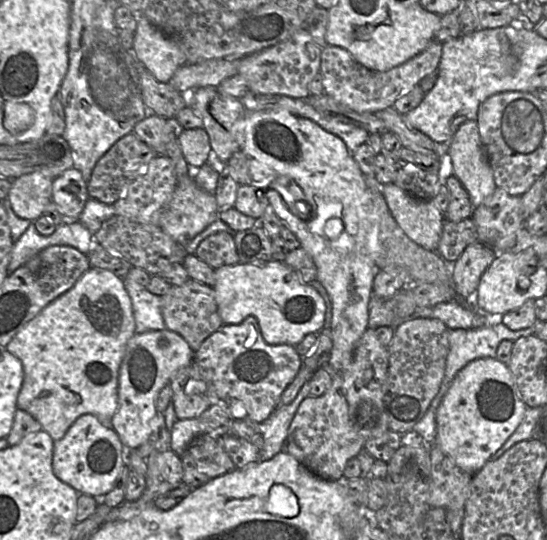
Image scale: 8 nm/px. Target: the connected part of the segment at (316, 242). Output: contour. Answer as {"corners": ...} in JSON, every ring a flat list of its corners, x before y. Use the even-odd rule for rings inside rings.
{"corners":[[268,109,268,110,260,110,260,111,252,111,245,112,245,114,237,120,232,128,231,135,237,140,240,151,243,153,247,160,248,170,251,178,251,185,256,188,260,188,263,190,264,196,273,209,274,213,285,223,289,229,293,232,296,238,300,242,300,246,308,252,311,256,316,269,317,269,317,281,319,281,323,287,326,289,328,296,332,305,332,320,330,324,330,330,332,335,333,346,330,352,329,360,327,363,327,367,333,373,341,373,342,370,347,367,349,362,353,357,354,350,361,339,363,333,368,328,368,305,373,291,373,280,378,270,391,270,394,268,403,268,407,273,408,277,410,277,410,285,413,284,423,284,423,283,443,283,443,284,451,284,451,264,447,263,442,257,440,257,435,251,430,251,413,240,406,236,404,231,399,227,395,219,392,217,385,199,378,189,371,189,367,187,365,183,365,174,362,173,358,164,352,157,352,153,350,152,345,143,336,135,327,132,323,128,321,128,318,124,313,122,310,119,298,117,293,115,287,110,284,109],[285,176,294,181,299,188,302,190,303,194,306,196,308,204,310,205,309,218,307,220,298,217,291,211,291,207,289,204,287,205,283,200,282,196,273,188,270,188,270,185,277,180,279,177]]}

